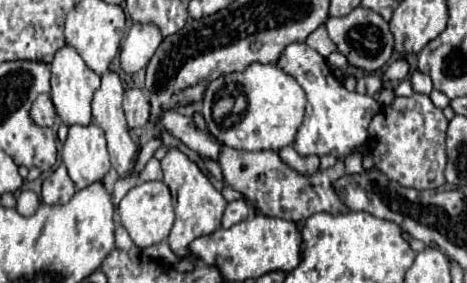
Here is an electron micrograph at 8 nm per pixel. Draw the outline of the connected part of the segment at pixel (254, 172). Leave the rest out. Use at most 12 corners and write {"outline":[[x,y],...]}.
{"outline":[[223,146],[225,184],[291,222],[345,204],[333,168],[301,176],[277,152]]}

